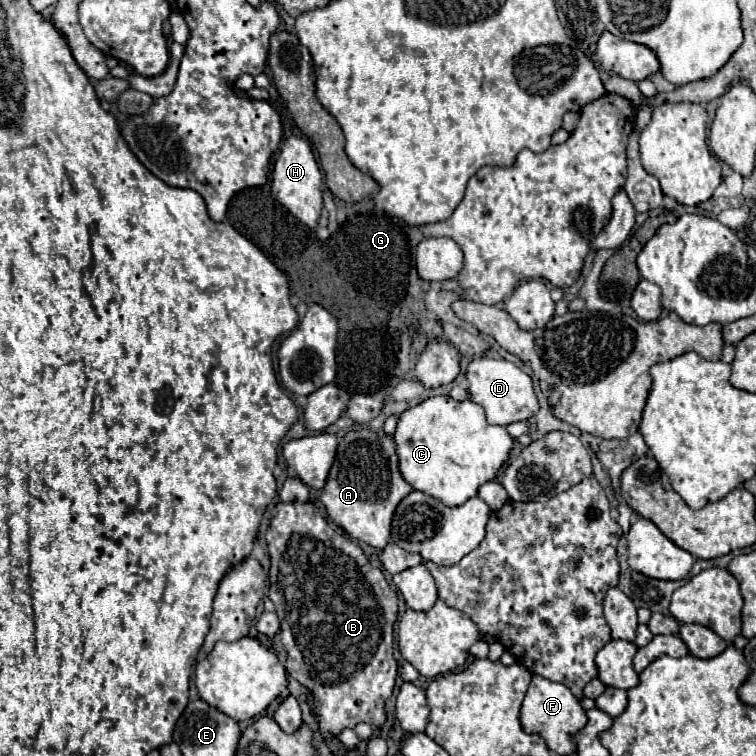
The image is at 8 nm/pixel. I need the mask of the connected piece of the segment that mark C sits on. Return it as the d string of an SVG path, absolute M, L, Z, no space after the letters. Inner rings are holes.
M434 396L408 408L398 420L394 440L404 480L414 490L430 494L446 506L460 506L474 498L482 484L494 480L514 448L508 430L488 424L484 410L476 402L456 402L450 396Z

